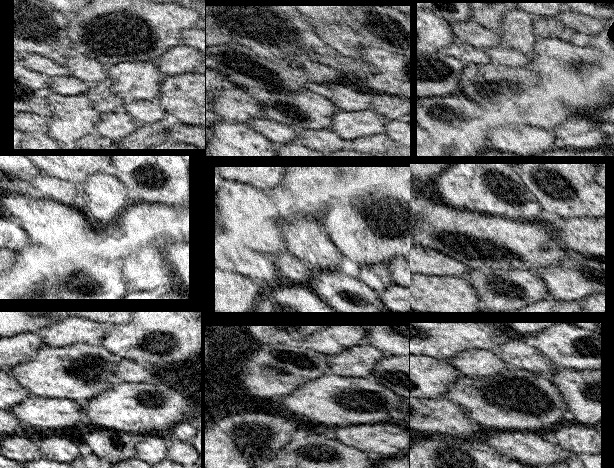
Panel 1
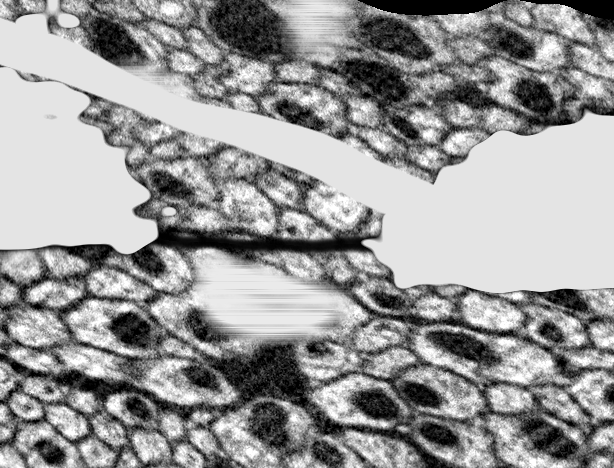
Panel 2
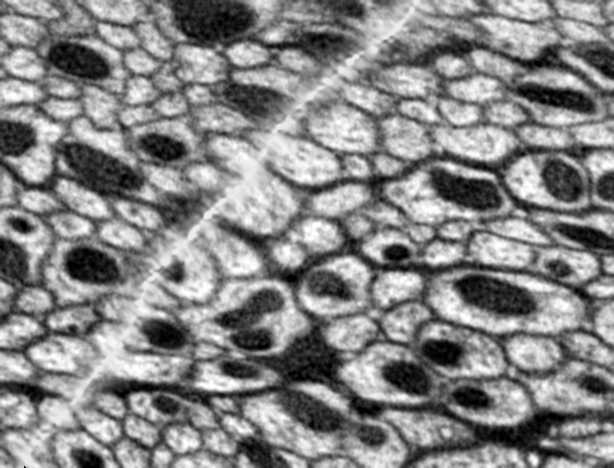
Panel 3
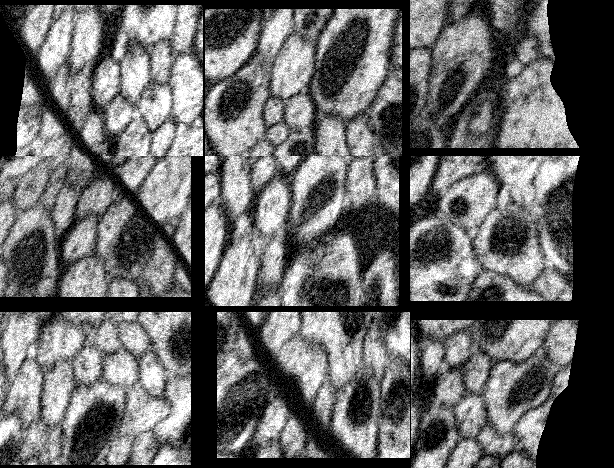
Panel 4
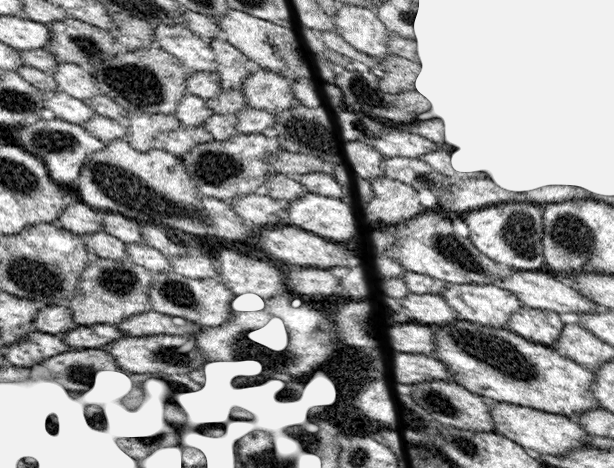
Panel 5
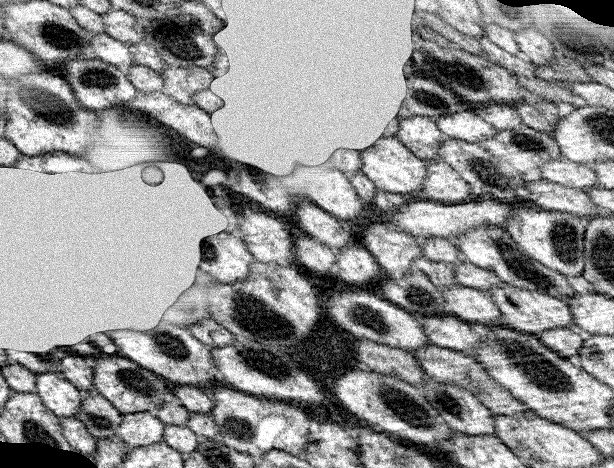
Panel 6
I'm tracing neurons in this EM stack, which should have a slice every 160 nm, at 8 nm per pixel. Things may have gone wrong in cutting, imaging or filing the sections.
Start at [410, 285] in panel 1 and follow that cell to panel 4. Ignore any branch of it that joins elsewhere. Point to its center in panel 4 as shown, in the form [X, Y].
[291, 77]

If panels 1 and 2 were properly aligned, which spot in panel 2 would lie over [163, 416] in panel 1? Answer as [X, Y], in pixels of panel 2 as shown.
[189, 389]

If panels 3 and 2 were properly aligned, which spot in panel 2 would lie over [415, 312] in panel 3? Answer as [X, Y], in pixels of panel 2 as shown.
[415, 361]

